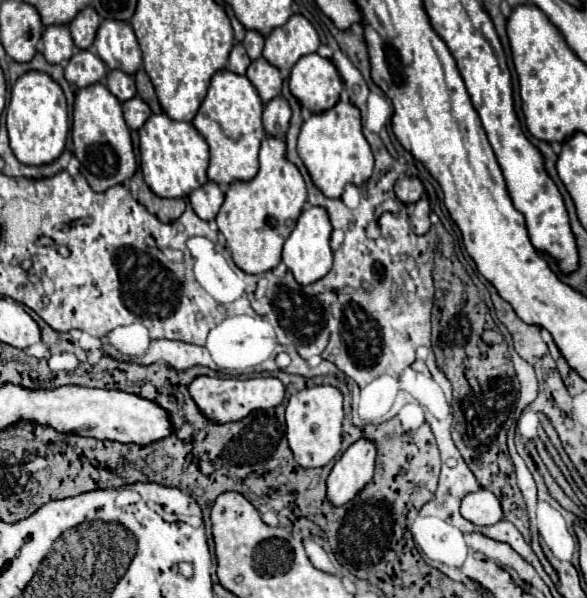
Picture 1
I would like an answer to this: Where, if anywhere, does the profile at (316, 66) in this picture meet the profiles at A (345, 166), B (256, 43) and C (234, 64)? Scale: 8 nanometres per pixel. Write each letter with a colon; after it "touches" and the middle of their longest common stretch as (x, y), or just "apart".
A: touches (327, 109)
B: apart
C: apart

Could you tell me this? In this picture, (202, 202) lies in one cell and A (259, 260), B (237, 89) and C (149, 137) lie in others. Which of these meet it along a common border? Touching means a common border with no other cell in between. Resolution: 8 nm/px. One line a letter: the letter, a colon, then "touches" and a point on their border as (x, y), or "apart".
A: touches (220, 206)
B: touches (216, 184)
C: touches (196, 188)

